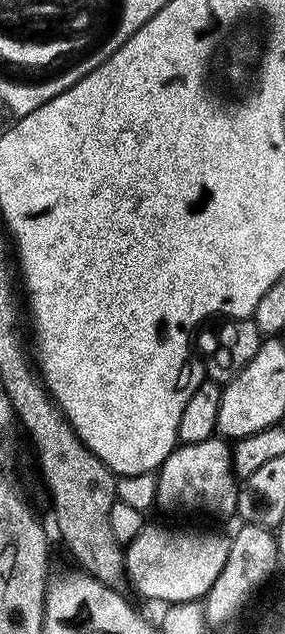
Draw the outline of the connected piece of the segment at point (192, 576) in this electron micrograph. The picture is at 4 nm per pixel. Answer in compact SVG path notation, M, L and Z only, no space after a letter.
M147 524L125 551L125 570L128 583L143 596L161 600L164 604L198 601L206 596L210 586L217 580L230 552L230 539L205 532L185 532L163 526Z

